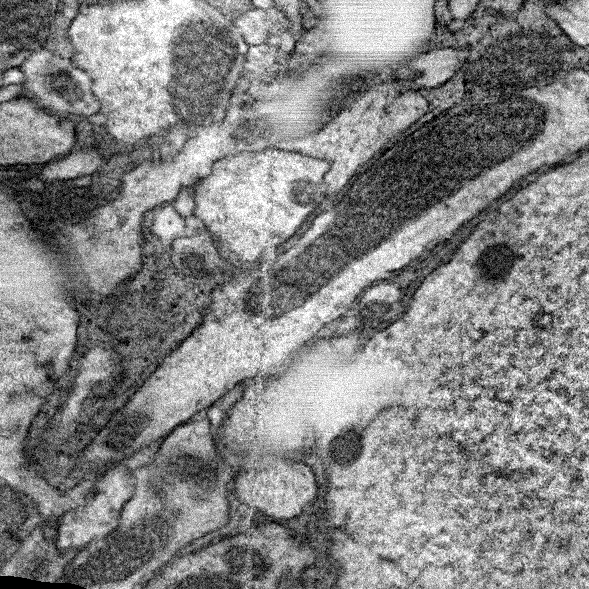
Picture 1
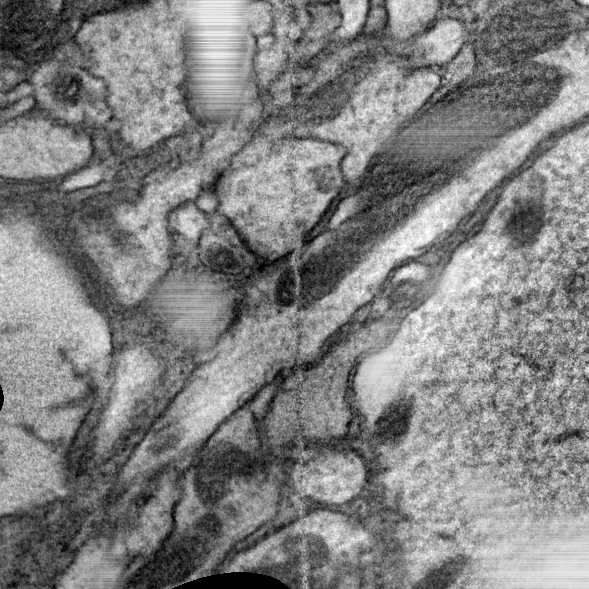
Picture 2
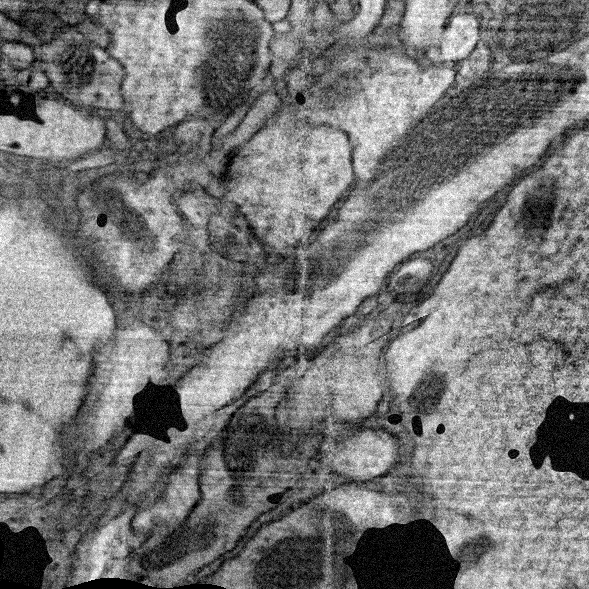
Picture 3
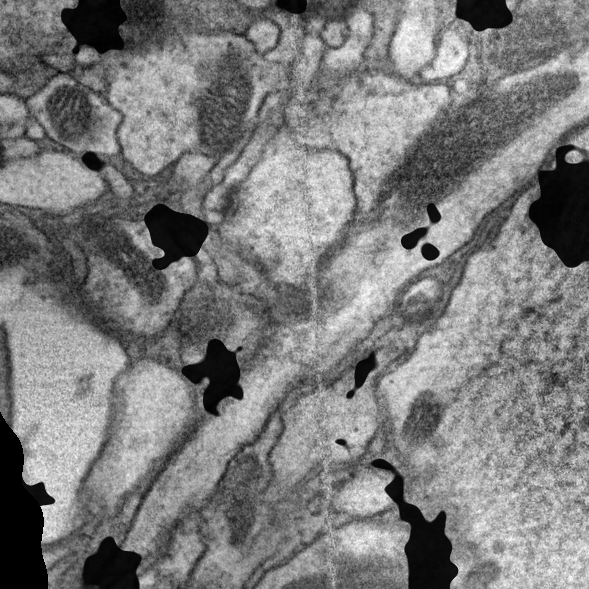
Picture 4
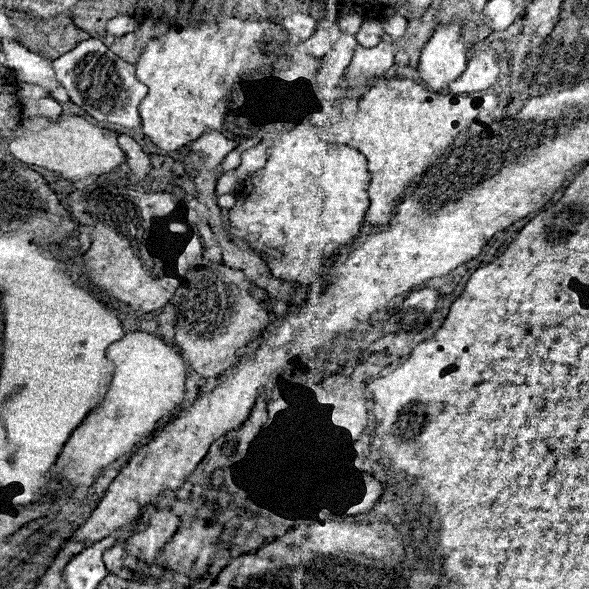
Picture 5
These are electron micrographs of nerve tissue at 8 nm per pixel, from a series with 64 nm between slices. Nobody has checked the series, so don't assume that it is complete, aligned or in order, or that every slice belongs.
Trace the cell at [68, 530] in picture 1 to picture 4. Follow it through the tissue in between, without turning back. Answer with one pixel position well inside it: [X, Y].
[170, 576]

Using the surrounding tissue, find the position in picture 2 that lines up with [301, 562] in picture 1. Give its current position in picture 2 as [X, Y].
[357, 547]

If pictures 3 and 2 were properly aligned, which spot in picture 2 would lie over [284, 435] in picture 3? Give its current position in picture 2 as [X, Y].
[256, 462]

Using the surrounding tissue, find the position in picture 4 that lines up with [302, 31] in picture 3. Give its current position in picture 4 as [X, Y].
[293, 59]

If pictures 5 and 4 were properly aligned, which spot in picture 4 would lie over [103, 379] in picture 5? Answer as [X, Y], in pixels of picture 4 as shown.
[114, 410]

